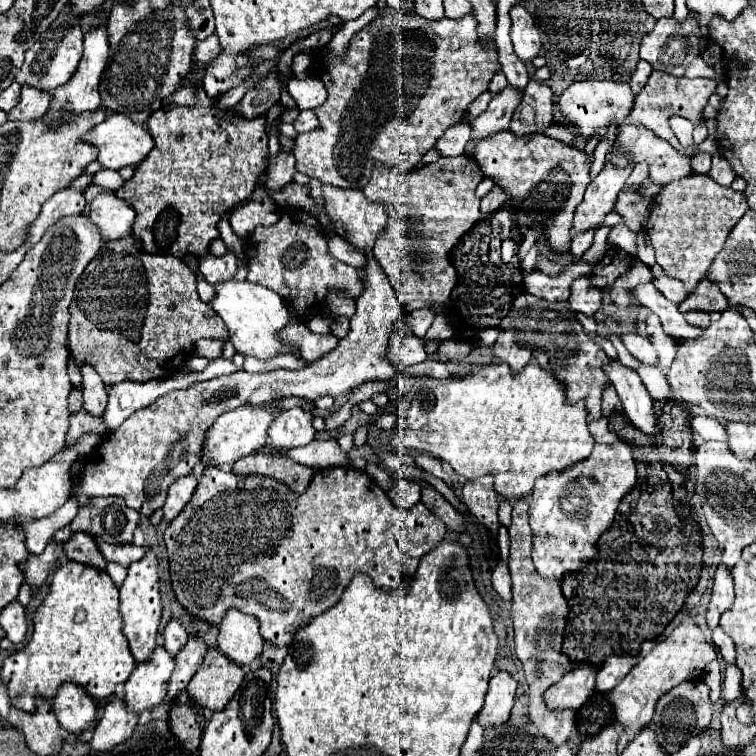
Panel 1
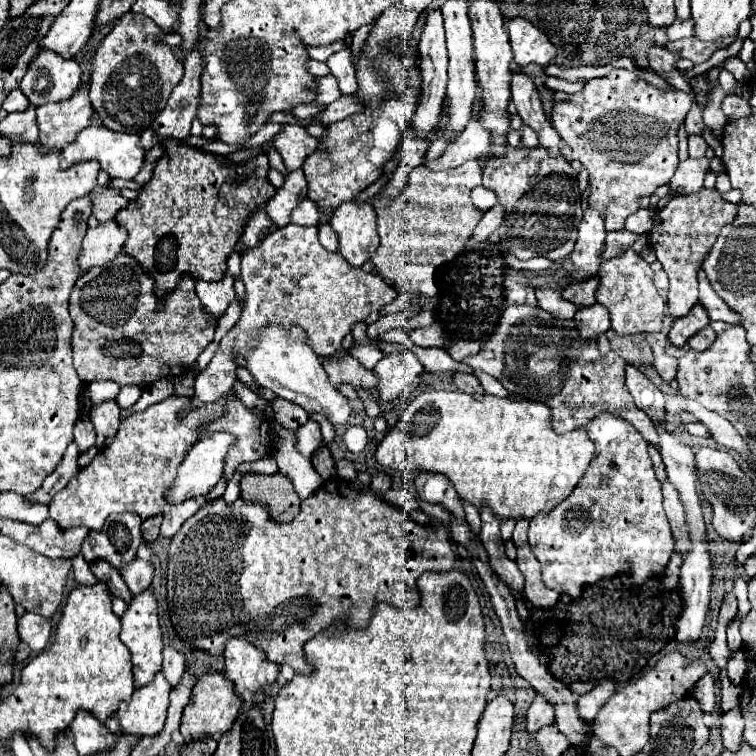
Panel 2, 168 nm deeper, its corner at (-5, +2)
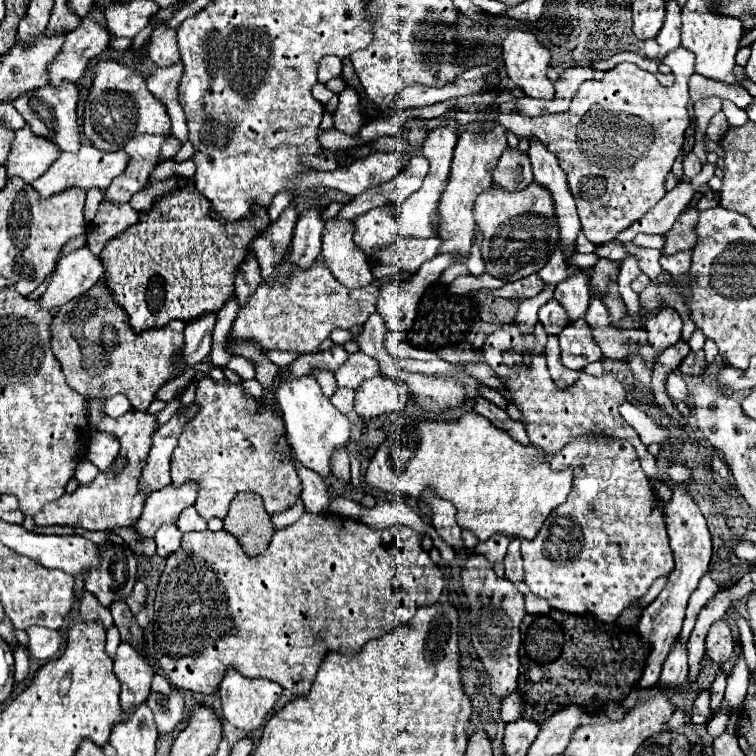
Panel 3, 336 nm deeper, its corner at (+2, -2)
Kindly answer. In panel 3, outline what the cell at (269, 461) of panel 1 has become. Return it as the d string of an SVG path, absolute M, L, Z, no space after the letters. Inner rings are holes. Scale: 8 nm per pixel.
M240 492L232 500L224 518L224 530L236 534L242 548L250 554L264 552L276 532L260 496L252 492Z

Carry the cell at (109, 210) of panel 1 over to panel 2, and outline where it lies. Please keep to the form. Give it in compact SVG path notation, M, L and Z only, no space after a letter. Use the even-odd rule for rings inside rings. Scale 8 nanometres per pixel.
M115 220L107 224L99 224L97 228L89 228L83 244L81 244L81 254L79 254L79 276L89 272L95 266L103 266L115 258L125 244L127 232L117 226Z

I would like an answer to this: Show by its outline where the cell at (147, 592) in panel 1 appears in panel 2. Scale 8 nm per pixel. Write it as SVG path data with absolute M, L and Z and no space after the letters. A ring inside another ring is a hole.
M145 590L143 594L133 596L127 612L121 618L121 642L131 652L131 664L133 664L133 676L135 676L135 688L141 688L153 680L153 676L161 670L161 628L157 618L157 600L153 596L153 590Z

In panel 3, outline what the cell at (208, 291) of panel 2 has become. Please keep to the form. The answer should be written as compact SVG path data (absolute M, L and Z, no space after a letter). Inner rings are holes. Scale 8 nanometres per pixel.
M202 314L200 318L188 322L184 330L184 364L196 366L206 360L216 320L218 320L216 314Z

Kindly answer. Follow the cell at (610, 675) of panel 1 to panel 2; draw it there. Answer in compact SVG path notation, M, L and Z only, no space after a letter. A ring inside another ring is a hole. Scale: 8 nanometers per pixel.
M609 678L609 680L603 680L597 688L593 688L591 692L579 696L577 700L577 712L579 712L579 718L583 722L593 722L593 718L597 716L599 708L611 698L613 694L613 686L615 682Z

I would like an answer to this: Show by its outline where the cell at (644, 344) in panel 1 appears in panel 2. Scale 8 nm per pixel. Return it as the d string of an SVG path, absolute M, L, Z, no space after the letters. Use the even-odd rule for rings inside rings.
M661 354L659 358L655 358L655 368L665 382L671 382L677 376L677 358Z

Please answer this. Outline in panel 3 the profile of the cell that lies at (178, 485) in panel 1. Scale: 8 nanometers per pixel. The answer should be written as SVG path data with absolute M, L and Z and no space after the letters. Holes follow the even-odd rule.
M176 522L164 524L164 526L158 528L154 540L156 540L156 546L158 546L158 554L166 558L170 552L174 552L180 546L182 532L180 532L180 528L178 528Z

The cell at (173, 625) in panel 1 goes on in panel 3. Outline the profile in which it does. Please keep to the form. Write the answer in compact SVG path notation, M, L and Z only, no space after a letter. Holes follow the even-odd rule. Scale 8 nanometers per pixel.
M158 672L152 680L152 692L148 696L148 706L154 712L154 720L160 734L174 730L174 726L186 720L184 698L178 696L178 690L166 680L162 672Z

